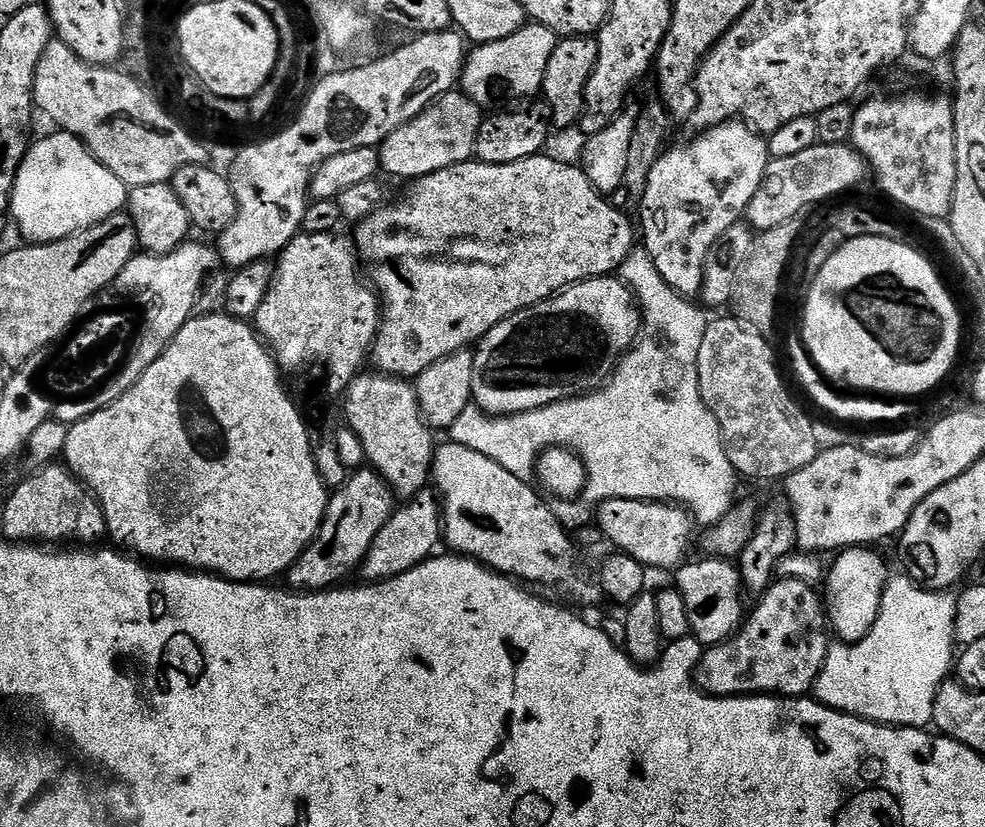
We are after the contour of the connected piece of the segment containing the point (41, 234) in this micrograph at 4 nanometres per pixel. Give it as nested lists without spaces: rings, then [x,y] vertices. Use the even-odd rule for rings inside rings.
[[[59,130],[53,133],[53,136],[44,136],[29,147],[12,191],[10,216],[14,228],[25,236],[25,241],[33,244],[49,244],[73,236],[76,232],[101,224],[106,218],[123,213],[130,191],[121,180],[114,178],[114,174],[110,174],[110,170],[106,170],[106,166],[102,166],[102,162],[93,158],[90,149],[78,137]]]

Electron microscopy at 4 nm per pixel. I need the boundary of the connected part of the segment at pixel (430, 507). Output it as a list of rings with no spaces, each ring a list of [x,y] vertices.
[[[425,490],[413,500],[401,503],[393,511],[386,526],[378,530],[374,546],[358,569],[359,575],[364,575],[365,581],[379,582],[394,578],[398,574],[406,574],[406,570],[429,559],[439,549],[436,548],[439,544],[442,544],[442,504],[435,491]]]

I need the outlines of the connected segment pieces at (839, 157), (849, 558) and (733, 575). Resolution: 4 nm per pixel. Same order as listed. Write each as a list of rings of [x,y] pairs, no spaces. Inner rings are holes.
[[[817,142],[810,150],[802,150],[802,154],[793,154],[791,158],[769,159],[768,169],[762,178],[762,186],[758,186],[758,194],[750,202],[746,220],[757,233],[774,230],[774,226],[782,226],[782,222],[790,222],[790,218],[804,214],[807,208],[852,188],[866,176],[866,165],[855,148],[848,144],[822,144]]]
[[[868,546],[845,548],[835,557],[832,569],[827,569],[823,581],[822,599],[831,631],[842,644],[857,644],[874,626],[878,618],[884,588],[888,585],[890,571],[882,557]],[[837,559],[837,560],[836,560]],[[828,576],[828,581],[827,580]]]
[[[728,558],[689,559],[675,569],[674,586],[686,602],[690,617],[690,630],[696,640],[705,646],[721,644],[740,631],[740,625],[746,619],[746,608],[740,605],[742,585],[740,569]]]

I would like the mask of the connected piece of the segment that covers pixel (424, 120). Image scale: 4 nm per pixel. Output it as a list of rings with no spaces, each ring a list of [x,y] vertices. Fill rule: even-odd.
[[[463,91],[447,92],[426,110],[422,110],[422,114],[394,130],[394,134],[390,134],[390,138],[386,138],[378,146],[380,167],[385,173],[388,171],[392,176],[401,176],[404,182],[411,182],[473,159],[481,119],[481,105],[475,104]]]

